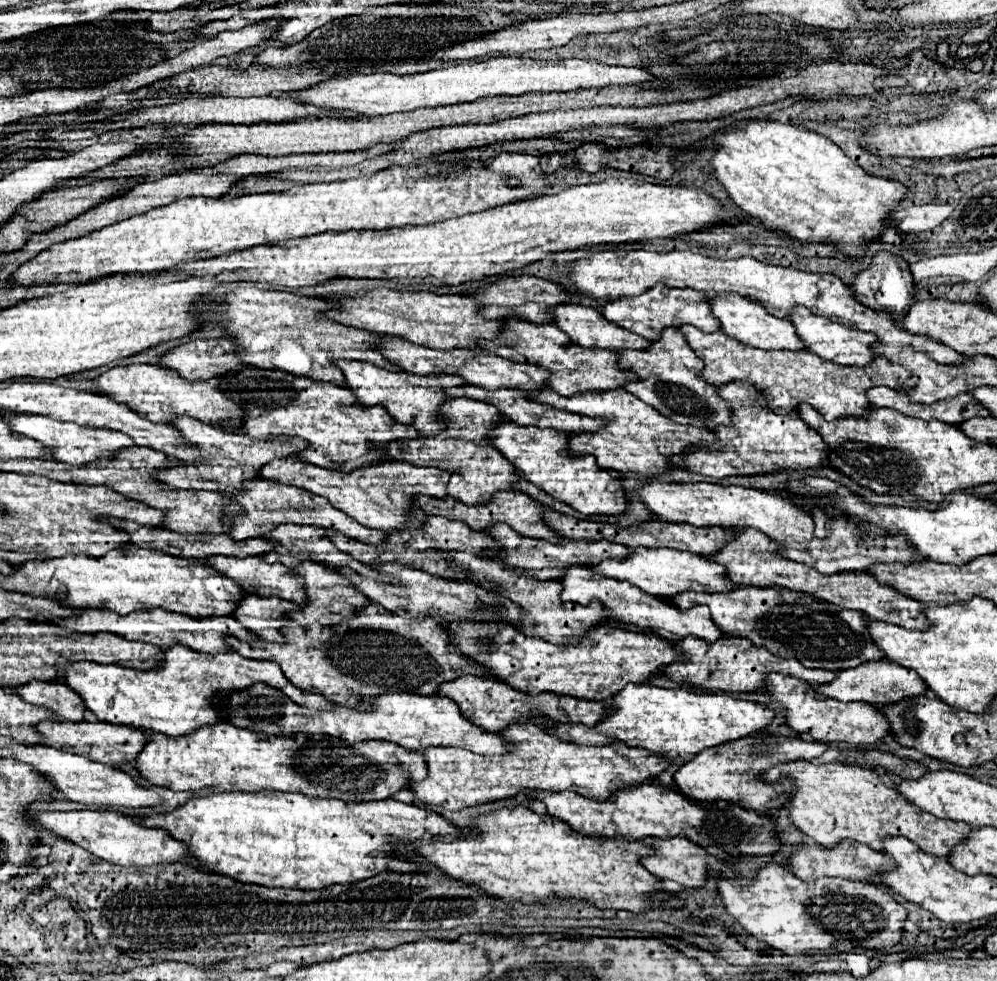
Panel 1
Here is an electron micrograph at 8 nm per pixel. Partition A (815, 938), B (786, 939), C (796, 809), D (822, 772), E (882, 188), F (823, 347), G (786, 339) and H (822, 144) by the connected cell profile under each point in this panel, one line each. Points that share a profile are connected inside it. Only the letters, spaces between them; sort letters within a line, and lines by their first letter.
A B
C D
E H
F
G

